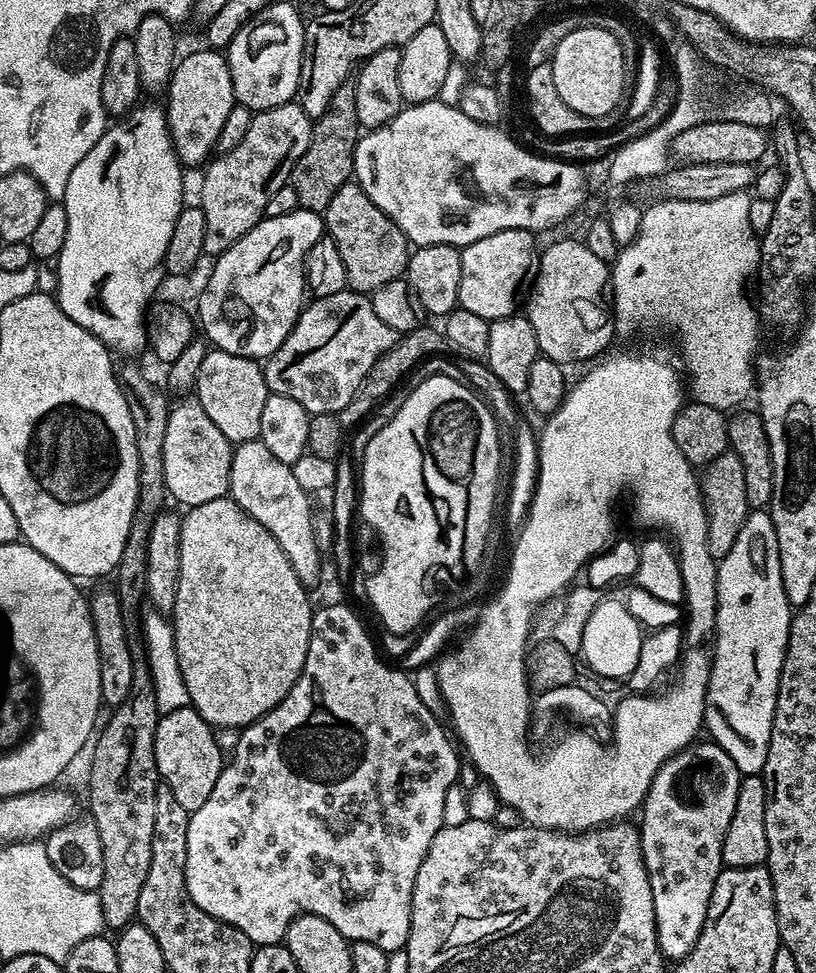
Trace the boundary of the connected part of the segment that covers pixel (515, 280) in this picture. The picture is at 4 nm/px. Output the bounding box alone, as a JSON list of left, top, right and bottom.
[459,228,535,322]

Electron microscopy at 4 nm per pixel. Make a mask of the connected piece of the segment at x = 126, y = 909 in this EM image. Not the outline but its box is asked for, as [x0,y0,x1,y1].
[88,659,162,930]

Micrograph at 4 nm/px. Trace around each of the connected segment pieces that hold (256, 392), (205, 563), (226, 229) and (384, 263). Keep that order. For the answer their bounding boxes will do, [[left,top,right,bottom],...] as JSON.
[[194,348,270,445],[170,496,314,730],[198,102,313,257],[322,184,410,294]]

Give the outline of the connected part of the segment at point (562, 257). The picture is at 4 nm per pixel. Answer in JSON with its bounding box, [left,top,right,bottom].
[526,238,614,366]

